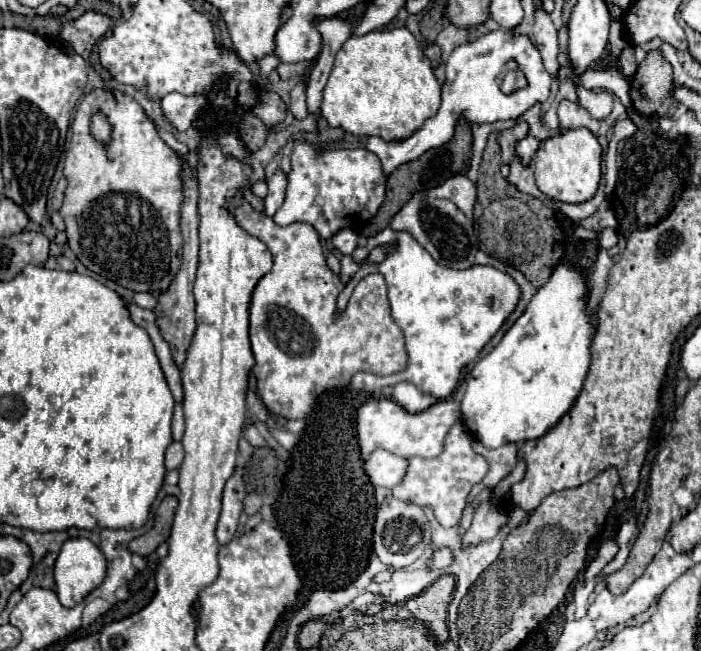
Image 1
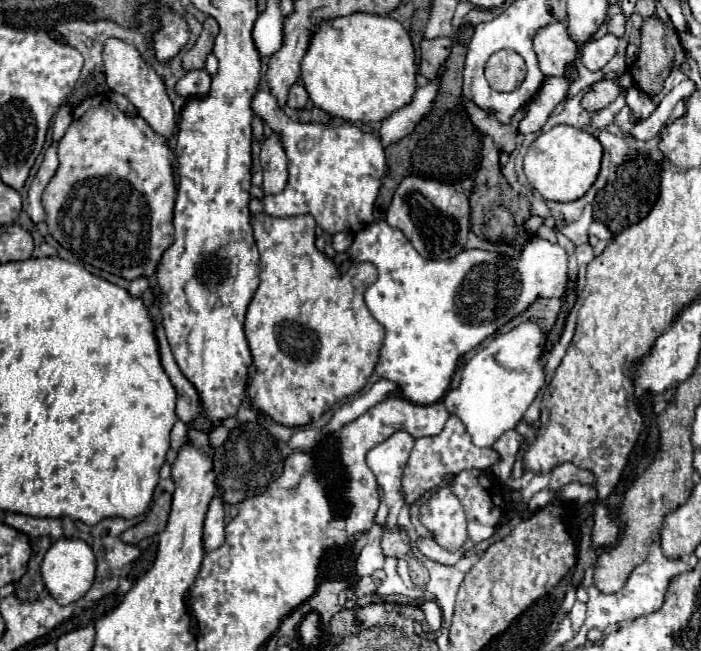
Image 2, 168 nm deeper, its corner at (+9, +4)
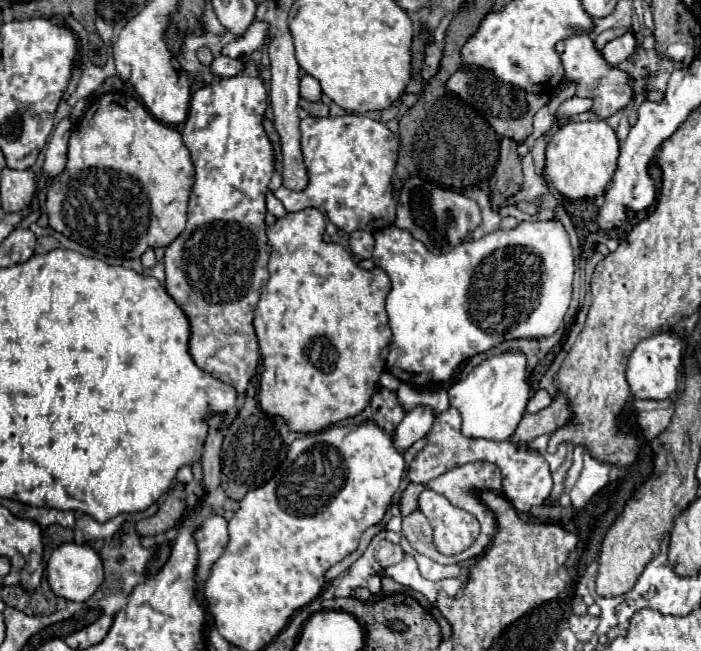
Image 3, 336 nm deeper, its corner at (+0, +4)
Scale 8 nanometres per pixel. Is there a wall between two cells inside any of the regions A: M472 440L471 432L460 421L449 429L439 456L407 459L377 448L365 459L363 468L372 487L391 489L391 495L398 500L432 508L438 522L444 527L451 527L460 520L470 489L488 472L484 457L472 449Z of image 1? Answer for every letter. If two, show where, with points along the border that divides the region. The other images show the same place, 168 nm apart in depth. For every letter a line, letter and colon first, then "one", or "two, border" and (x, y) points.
A: two, border (408, 459), (403, 475), (399, 482), (391, 489)

